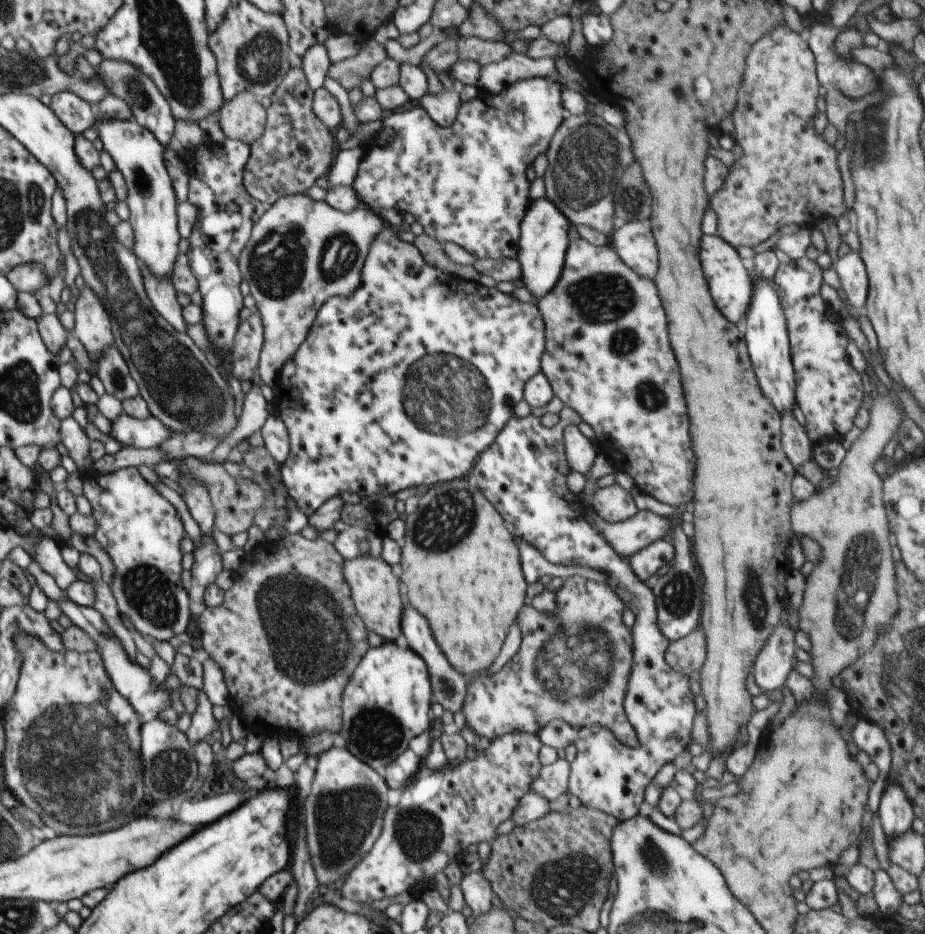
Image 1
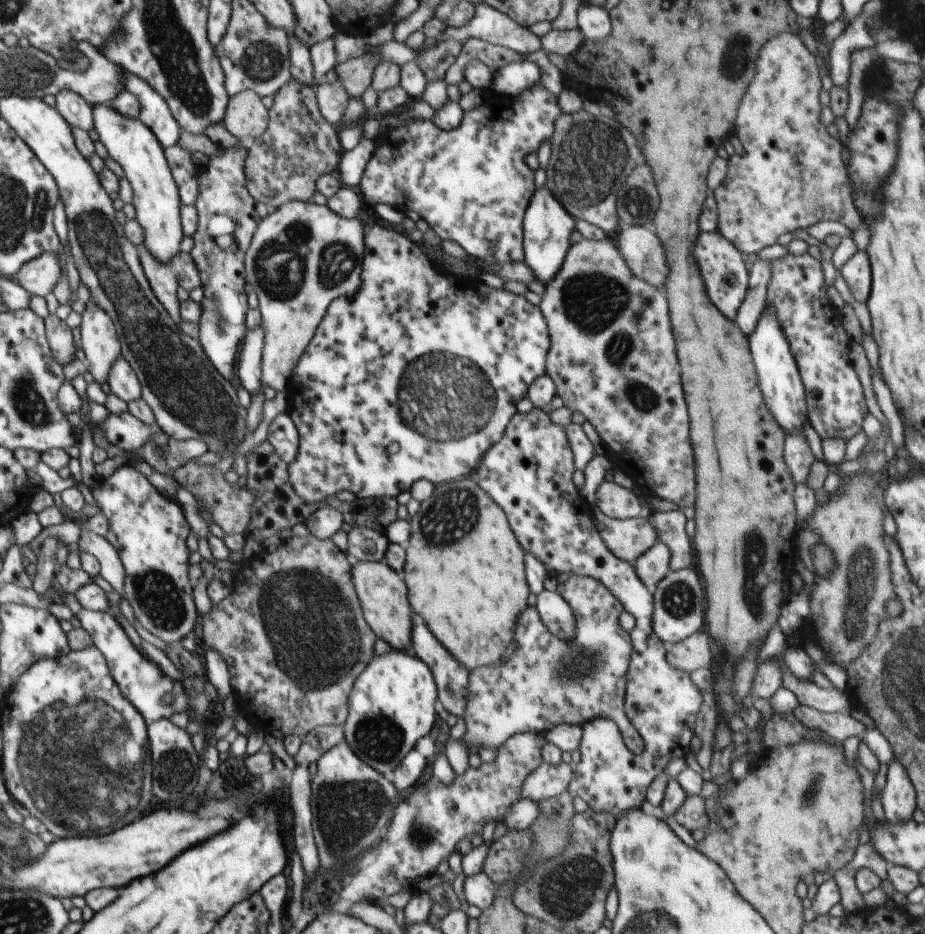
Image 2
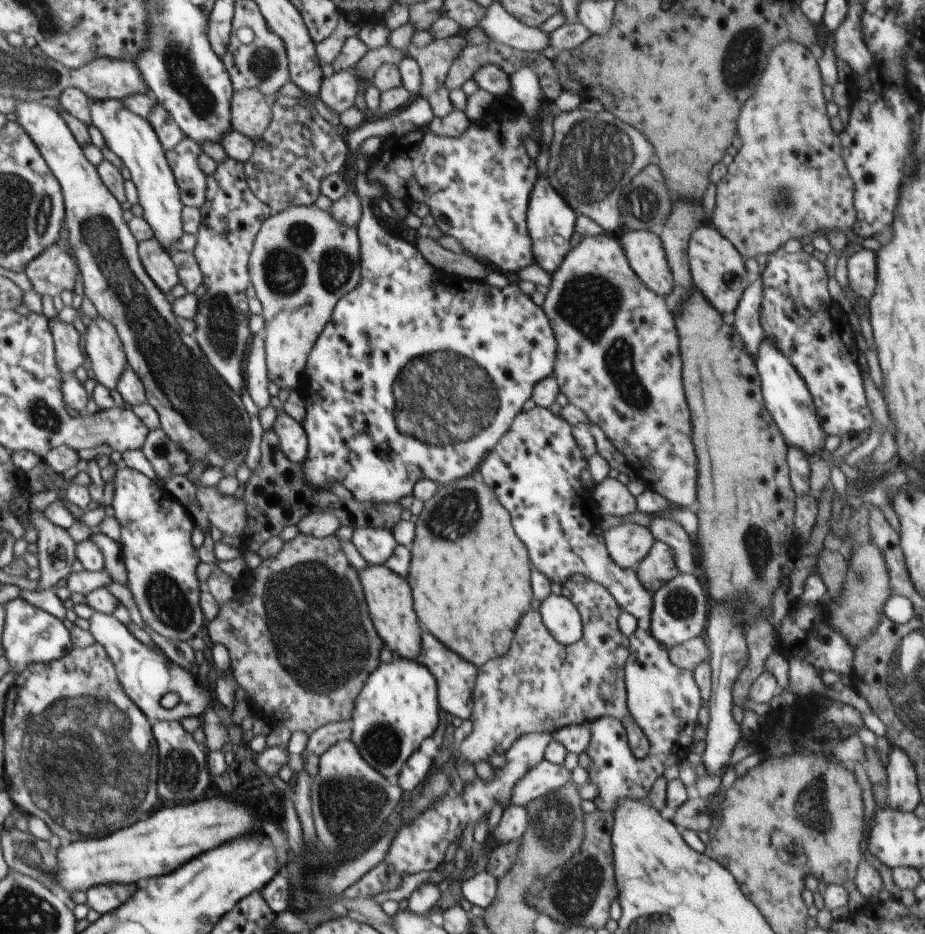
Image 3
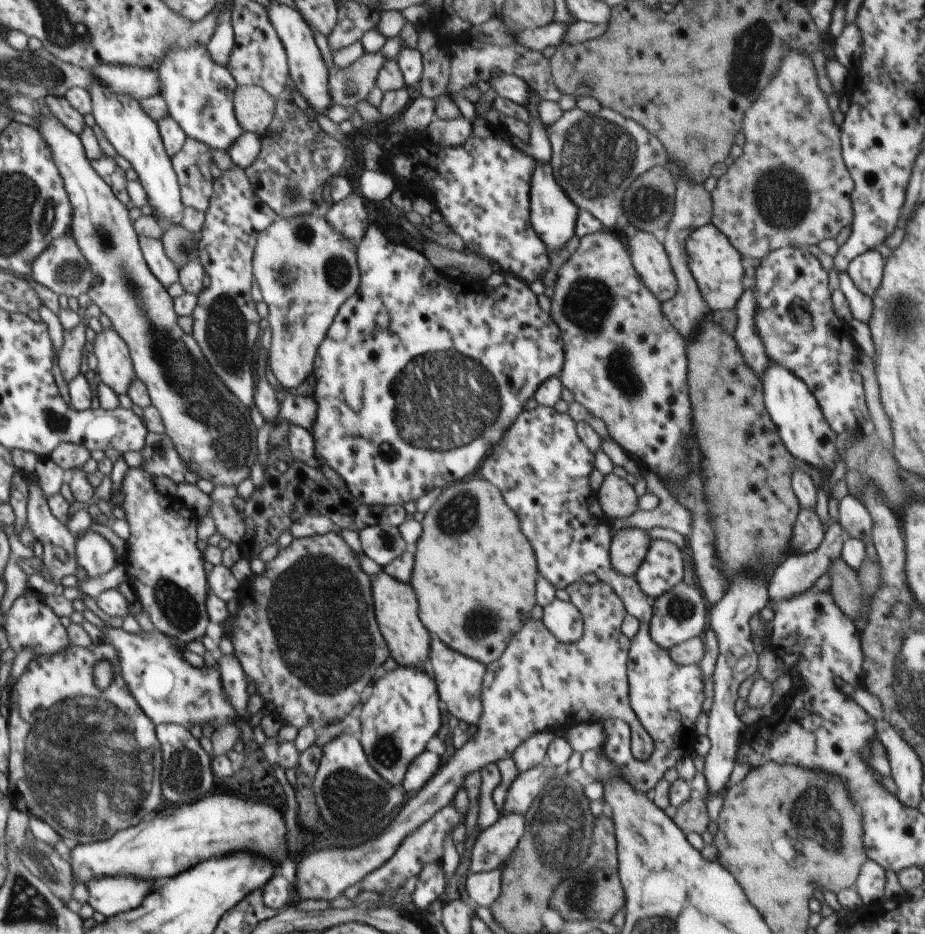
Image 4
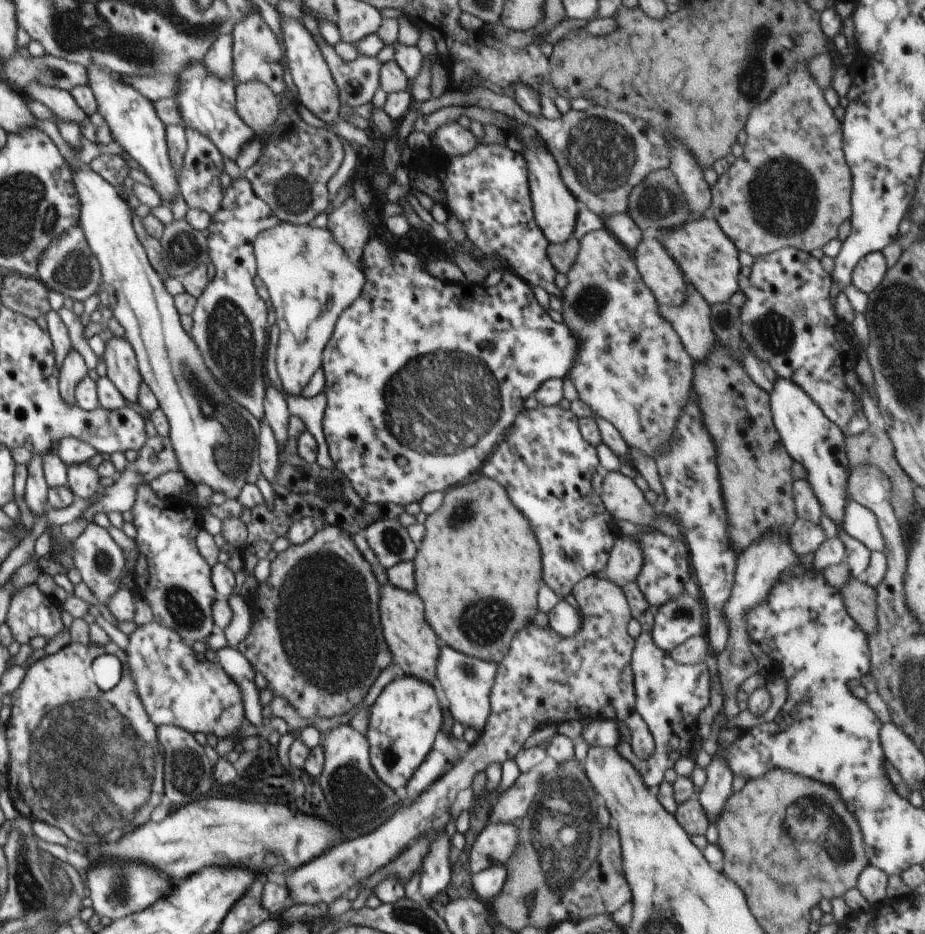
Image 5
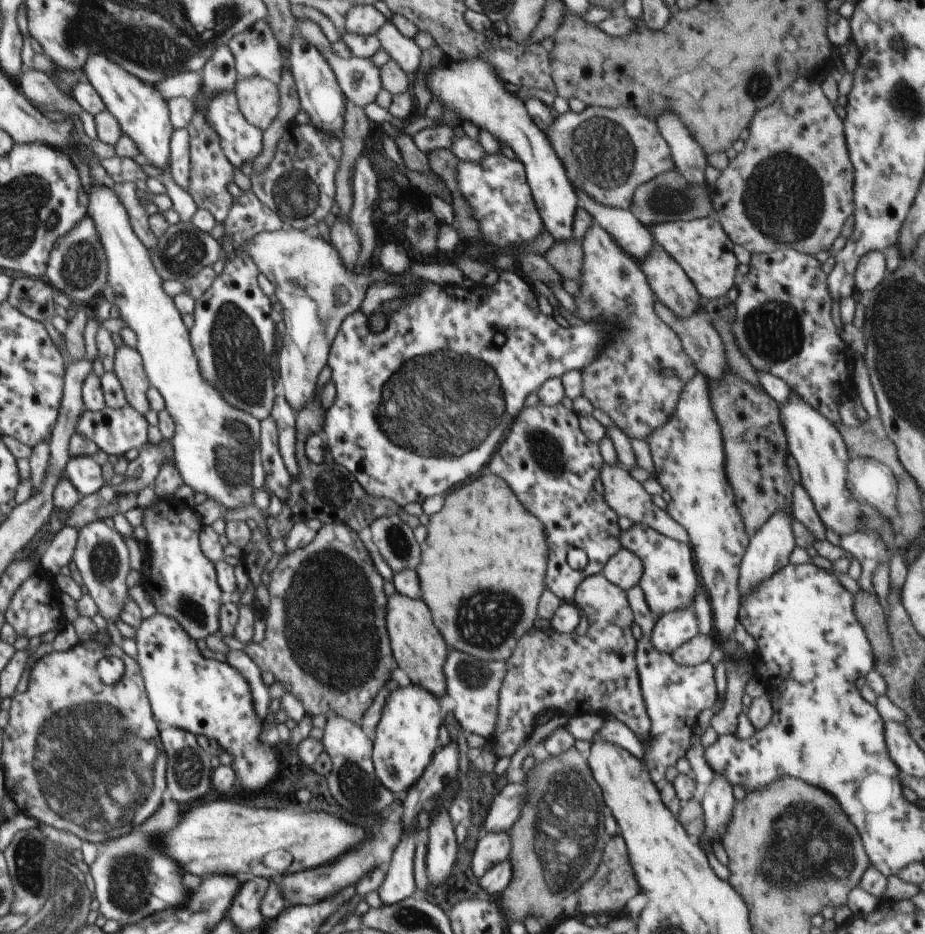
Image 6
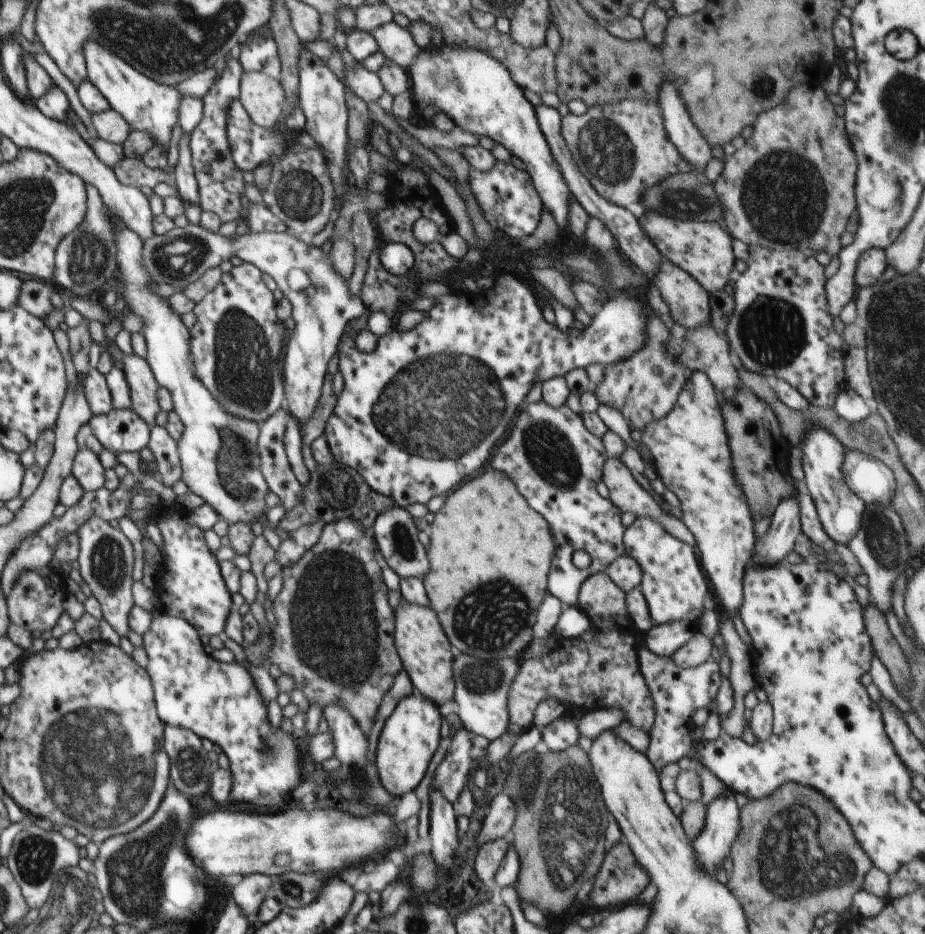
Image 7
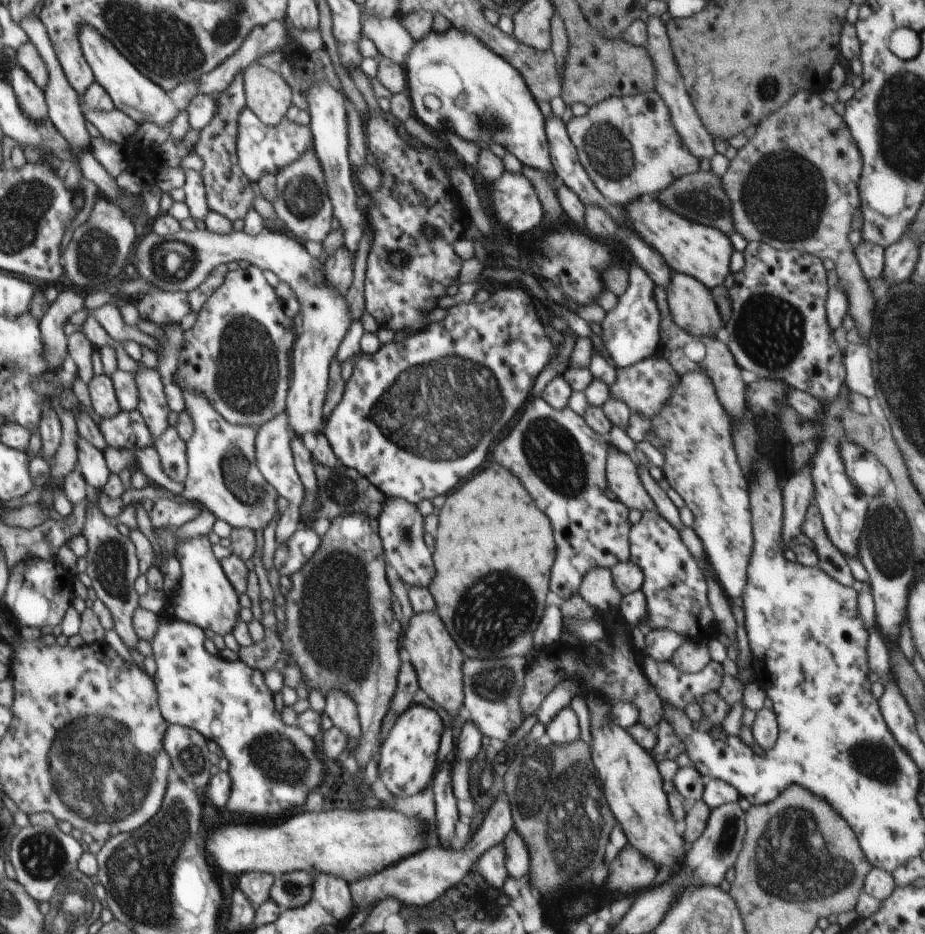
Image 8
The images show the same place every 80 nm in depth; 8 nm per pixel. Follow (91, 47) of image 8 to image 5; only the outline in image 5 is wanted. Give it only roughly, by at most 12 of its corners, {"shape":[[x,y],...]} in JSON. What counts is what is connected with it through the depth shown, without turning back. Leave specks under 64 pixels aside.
{"shape":[[87,68],[114,140],[172,205],[179,192],[154,101]]}

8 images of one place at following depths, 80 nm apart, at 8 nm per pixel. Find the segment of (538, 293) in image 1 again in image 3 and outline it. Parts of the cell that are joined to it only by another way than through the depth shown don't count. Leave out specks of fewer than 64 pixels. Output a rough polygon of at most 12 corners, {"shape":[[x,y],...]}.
{"shape":[[539,174],[527,227],[550,274],[572,247],[575,210]]}

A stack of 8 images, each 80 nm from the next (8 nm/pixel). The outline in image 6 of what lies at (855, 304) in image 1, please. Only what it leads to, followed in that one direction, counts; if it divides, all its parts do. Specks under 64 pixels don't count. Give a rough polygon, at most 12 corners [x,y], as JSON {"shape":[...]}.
{"shape":[[882,251],[867,252],[855,270],[860,293],[876,288],[888,271]]}

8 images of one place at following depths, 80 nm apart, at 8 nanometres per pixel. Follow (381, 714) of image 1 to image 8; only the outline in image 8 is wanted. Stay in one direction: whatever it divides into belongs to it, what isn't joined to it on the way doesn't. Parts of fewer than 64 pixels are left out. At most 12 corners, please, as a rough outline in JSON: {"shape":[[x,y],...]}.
{"shape":[[412,703],[381,744],[379,777],[394,796],[424,790],[445,726]]}

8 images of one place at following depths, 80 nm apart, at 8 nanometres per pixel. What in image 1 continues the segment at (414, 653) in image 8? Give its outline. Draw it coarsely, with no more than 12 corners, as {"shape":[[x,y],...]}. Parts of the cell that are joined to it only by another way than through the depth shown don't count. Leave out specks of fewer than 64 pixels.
{"shape":[[380,557],[343,575],[368,631],[401,643],[403,584]]}

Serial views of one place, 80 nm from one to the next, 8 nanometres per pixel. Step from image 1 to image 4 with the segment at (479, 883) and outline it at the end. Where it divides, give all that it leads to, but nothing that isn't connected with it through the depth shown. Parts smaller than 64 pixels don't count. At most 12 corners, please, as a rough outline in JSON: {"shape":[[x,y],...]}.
{"shape":[[502,868],[467,876],[466,892],[490,907],[501,891]]}

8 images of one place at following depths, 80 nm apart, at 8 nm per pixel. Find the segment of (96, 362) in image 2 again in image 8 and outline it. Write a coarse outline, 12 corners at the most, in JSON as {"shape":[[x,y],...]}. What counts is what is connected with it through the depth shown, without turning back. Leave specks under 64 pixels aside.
{"shape":[[158,370],[135,374],[137,410],[153,442],[168,428],[168,406]]}

